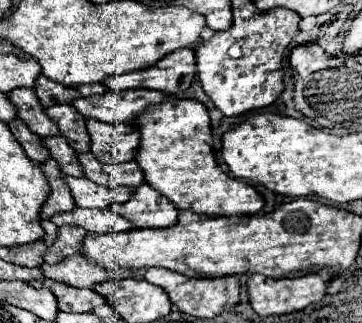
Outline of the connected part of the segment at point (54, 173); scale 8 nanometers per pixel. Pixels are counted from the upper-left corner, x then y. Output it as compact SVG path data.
M47 159L39 165L39 169L47 177L49 189L51 189L43 207L41 207L41 219L51 219L55 213L75 209L75 203L71 199L71 193L67 191L67 185L63 183L63 175L61 175L57 163L53 159Z

